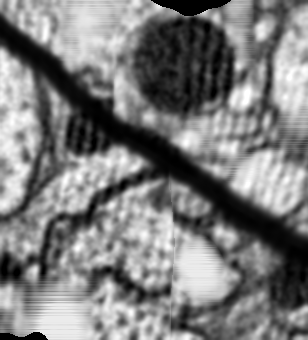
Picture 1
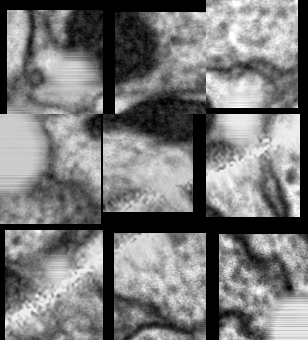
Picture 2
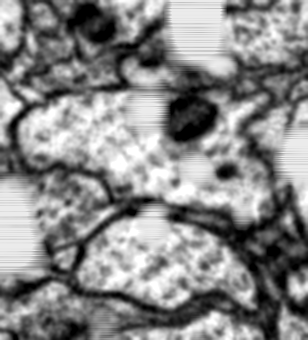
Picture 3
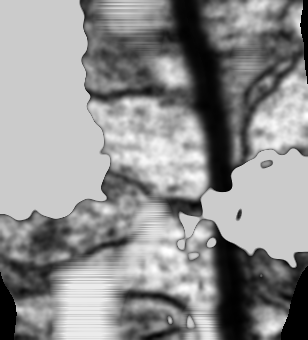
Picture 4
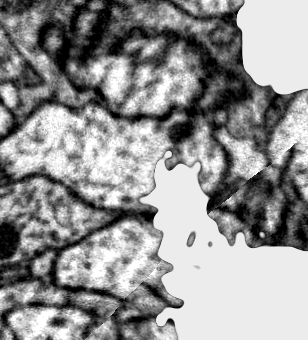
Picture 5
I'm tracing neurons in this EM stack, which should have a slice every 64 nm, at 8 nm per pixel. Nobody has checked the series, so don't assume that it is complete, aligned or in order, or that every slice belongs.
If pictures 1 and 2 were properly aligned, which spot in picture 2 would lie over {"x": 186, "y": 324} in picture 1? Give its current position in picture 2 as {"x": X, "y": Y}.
{"x": 153, "y": 321}

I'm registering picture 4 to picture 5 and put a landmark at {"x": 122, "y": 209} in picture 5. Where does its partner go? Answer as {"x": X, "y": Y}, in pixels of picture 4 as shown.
{"x": 172, "y": 198}

